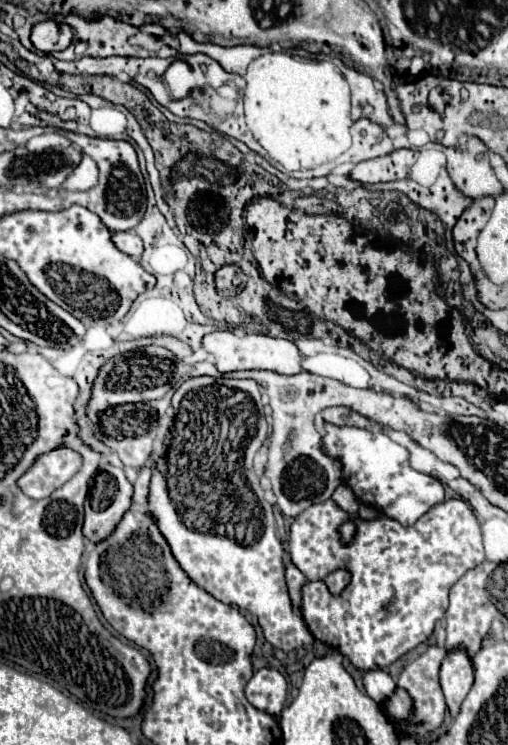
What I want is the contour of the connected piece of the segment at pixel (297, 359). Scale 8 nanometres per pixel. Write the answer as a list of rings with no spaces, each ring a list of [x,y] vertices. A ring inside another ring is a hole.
[[[215,331],[203,337],[203,347],[215,355],[217,369],[221,373],[239,371],[239,369],[263,369],[263,371],[275,371],[279,375],[297,375],[303,371],[301,367],[303,355],[297,349],[297,345],[287,339],[273,339],[269,335],[257,335],[257,333],[235,335],[233,331]]]

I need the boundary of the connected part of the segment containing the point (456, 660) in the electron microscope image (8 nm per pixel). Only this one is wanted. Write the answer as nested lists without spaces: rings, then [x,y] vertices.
[[[457,647],[445,655],[439,669],[439,681],[445,693],[451,717],[457,717],[463,699],[467,697],[467,693],[475,683],[473,663],[465,647]]]

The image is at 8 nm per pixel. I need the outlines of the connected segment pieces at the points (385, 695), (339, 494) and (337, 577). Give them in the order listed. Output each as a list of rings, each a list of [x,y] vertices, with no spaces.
[[[375,669],[375,671],[367,671],[365,677],[363,677],[363,685],[365,685],[365,691],[367,695],[377,701],[377,703],[383,703],[385,699],[389,699],[395,691],[395,681],[381,669]]]
[[[339,485],[331,497],[331,501],[341,509],[341,511],[347,511],[347,513],[357,513],[359,511],[359,499],[355,497],[355,493],[351,491],[351,487],[347,485]]]
[[[337,569],[337,571],[331,571],[323,581],[331,595],[341,595],[341,591],[351,583],[351,573],[347,569]]]

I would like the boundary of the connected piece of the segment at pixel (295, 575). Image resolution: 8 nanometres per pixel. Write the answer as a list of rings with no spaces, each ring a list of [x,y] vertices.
[[[287,563],[285,579],[287,579],[287,585],[289,585],[291,599],[293,599],[293,611],[299,613],[301,611],[301,587],[305,583],[305,577],[303,577],[303,573],[297,567],[293,567],[291,563]]]

